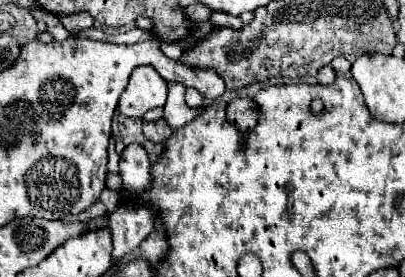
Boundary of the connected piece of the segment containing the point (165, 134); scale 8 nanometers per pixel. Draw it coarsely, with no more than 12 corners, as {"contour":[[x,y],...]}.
{"contour":[[165,120],[145,122],[143,134],[151,142],[165,142],[173,132]]}

